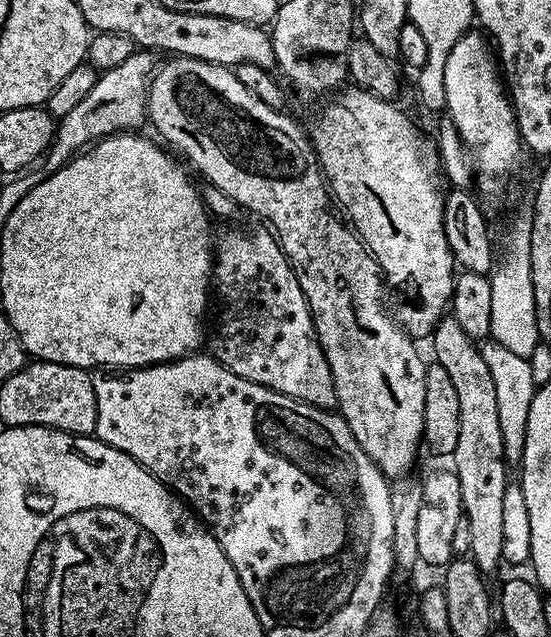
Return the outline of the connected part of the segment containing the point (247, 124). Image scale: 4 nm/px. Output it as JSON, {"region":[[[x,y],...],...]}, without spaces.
{"region":[[[176,56],[167,59],[167,64],[157,69],[153,73],[150,82],[150,91],[146,93],[146,114],[149,123],[154,123],[154,128],[163,136],[171,149],[179,148],[188,159],[194,163],[193,171],[203,176],[205,183],[220,189],[224,195],[228,195],[235,205],[247,208],[254,216],[259,216],[261,223],[269,227],[270,231],[278,238],[278,245],[284,250],[286,257],[294,268],[296,278],[306,295],[306,301],[310,307],[310,313],[314,319],[314,328],[318,331],[318,341],[322,343],[322,351],[326,354],[326,361],[330,367],[330,373],[334,379],[334,389],[336,390],[337,411],[340,413],[346,425],[352,430],[356,442],[376,462],[376,466],[385,475],[386,479],[393,482],[411,475],[410,467],[414,464],[414,459],[418,456],[418,447],[423,447],[424,441],[422,431],[424,430],[424,374],[426,364],[420,353],[414,349],[415,341],[407,336],[405,331],[396,323],[395,317],[386,313],[386,308],[382,305],[382,288],[384,289],[384,273],[362,240],[345,223],[334,217],[334,212],[330,209],[332,196],[328,191],[327,179],[323,175],[322,167],[318,165],[318,157],[314,155],[314,146],[310,143],[304,128],[301,128],[292,117],[286,116],[285,111],[277,112],[272,110],[272,106],[264,106],[256,94],[249,92],[236,78],[233,67],[224,64],[209,64],[203,60],[193,60],[187,56]]]}

